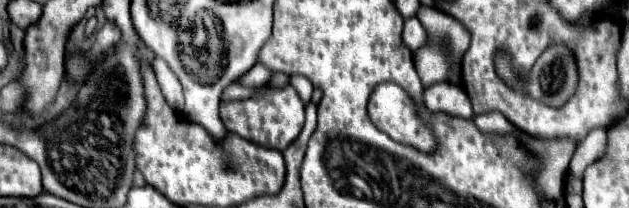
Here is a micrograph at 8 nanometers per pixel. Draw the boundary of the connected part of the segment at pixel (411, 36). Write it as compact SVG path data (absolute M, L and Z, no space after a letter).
M412 16L408 20L404 20L404 32L402 32L402 42L416 52L418 48L426 46L430 42L430 34L426 32L426 28L422 26L422 22L418 20L418 16Z

